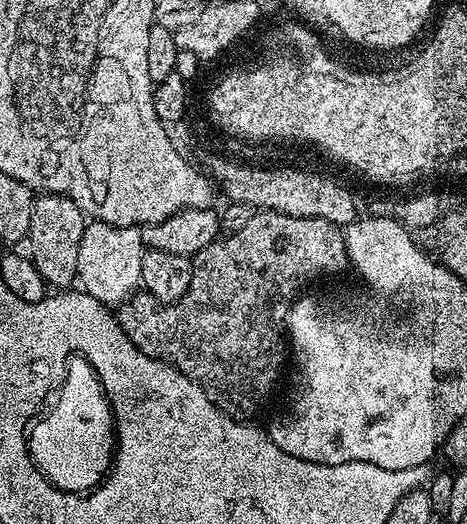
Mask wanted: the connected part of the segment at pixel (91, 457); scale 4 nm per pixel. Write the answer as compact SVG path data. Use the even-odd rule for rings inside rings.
M79 354L71 356L52 410L29 429L27 448L38 469L62 492L93 491L109 473L116 451L113 412L94 368Z

